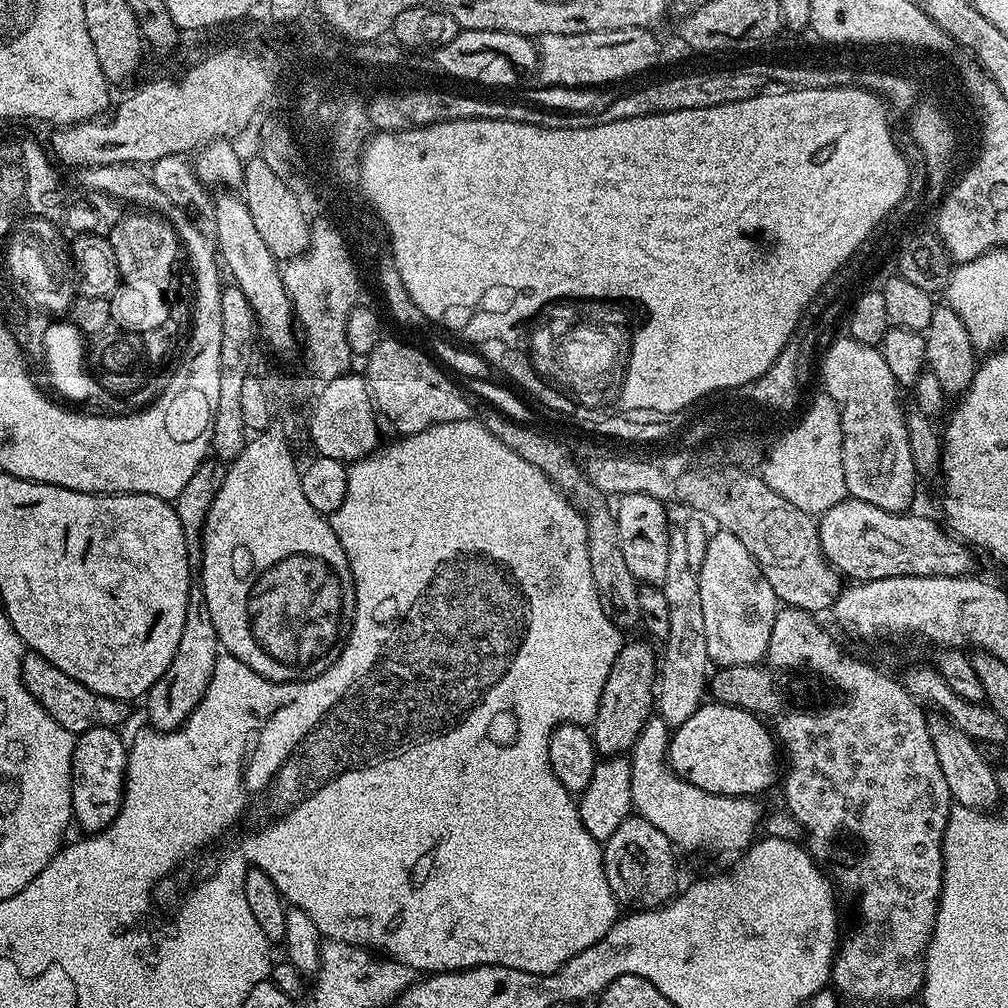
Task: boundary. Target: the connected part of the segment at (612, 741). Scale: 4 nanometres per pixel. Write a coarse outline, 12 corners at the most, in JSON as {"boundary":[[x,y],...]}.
{"boundary":[[621,643],[590,725],[601,757],[627,753],[658,688],[658,652]]}

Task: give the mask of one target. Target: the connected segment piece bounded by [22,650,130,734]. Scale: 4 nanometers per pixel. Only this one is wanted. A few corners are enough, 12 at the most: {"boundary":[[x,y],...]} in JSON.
{"boundary":[[25,651],[30,694],[73,734],[119,729],[129,701],[82,686]]}

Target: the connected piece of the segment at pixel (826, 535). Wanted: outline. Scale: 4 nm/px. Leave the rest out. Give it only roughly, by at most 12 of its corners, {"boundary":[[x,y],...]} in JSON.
{"boundary":[[846,498],[820,549],[852,582],[963,576],[973,549],[924,516]]}

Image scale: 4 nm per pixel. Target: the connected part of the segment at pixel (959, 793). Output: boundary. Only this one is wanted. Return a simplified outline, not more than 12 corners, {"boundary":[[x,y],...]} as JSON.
{"boundary":[[947,716],[927,717],[953,801],[992,810],[1002,800],[977,741]]}

